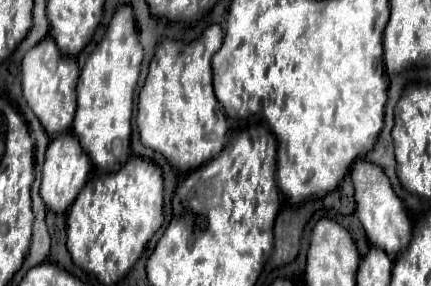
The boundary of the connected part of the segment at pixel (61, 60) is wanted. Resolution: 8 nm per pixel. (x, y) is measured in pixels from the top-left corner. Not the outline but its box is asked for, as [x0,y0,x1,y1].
[21,36,79,136]

